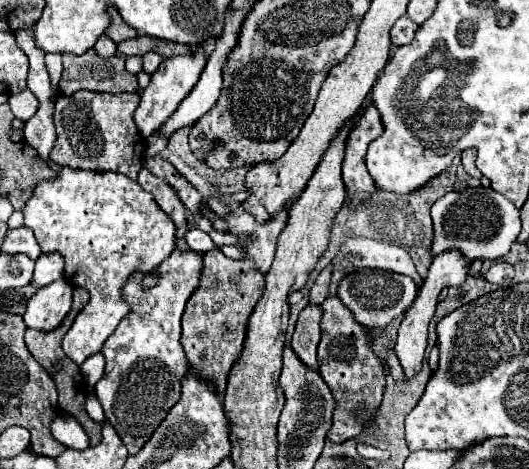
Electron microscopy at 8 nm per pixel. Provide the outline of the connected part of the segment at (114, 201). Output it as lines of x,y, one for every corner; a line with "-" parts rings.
63,168
53,182
37,184
33,196
27,200
23,208
25,226
33,230
41,252
53,254
59,252
65,260
65,282
73,288
85,288
89,292
89,304
77,314
73,326
63,338
63,352
75,364
83,364
85,358
101,352
105,340
115,332
119,322
131,312
131,306
123,298
123,286
131,274
143,274
143,288
153,288
157,284
157,268
159,264
173,252
175,248
175,224
173,220
159,208
149,192
145,192
137,182
125,178
115,172
87,172
87,170
71,170

